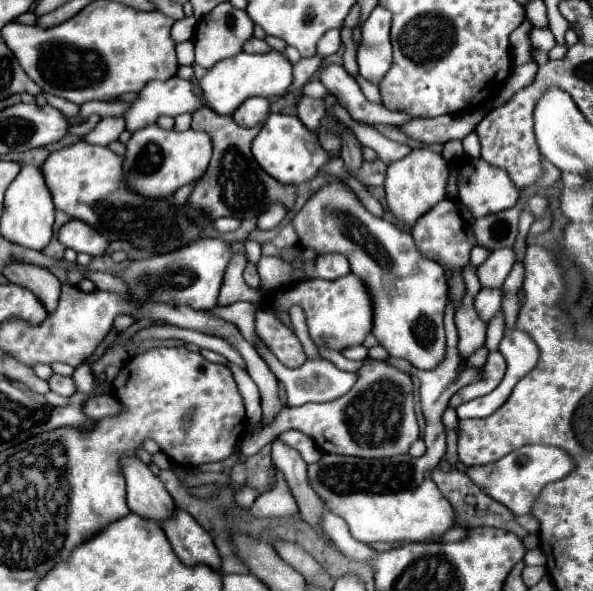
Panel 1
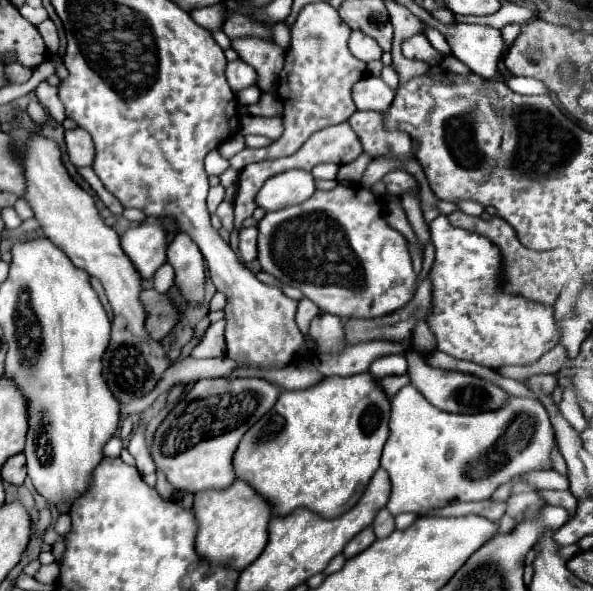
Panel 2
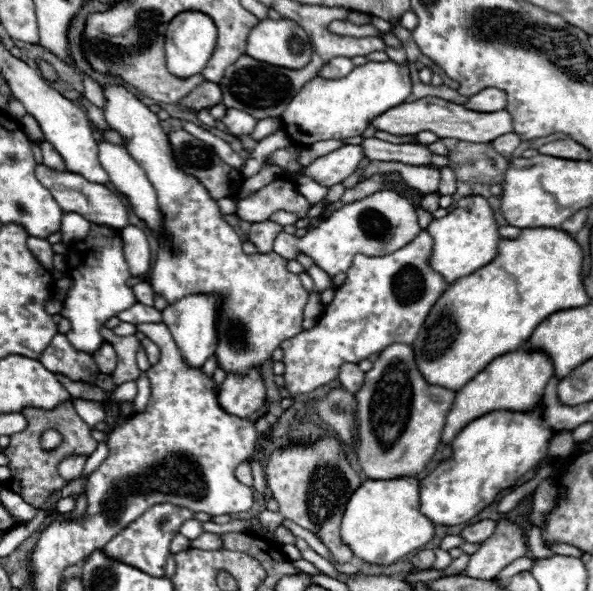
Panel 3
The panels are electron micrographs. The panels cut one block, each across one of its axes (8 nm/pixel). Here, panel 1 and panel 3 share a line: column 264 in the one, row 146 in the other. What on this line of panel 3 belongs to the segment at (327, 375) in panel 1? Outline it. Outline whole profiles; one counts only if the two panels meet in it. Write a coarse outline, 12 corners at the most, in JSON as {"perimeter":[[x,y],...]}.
{"perimeter":[[348,144],[288,176],[308,174],[330,188],[342,184],[364,158]]}

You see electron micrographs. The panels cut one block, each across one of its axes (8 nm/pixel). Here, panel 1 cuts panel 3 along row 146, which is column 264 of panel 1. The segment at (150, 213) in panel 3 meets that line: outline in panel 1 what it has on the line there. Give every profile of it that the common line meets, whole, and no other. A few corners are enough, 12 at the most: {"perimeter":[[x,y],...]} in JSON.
{"perimeter":[[248,98],[234,122],[242,128],[262,126],[270,116],[266,98]]}

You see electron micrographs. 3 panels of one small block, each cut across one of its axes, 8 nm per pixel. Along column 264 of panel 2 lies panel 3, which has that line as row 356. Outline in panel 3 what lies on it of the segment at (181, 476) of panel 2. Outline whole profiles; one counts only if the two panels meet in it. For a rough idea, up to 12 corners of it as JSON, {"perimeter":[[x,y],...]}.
{"perimeter":[[410,344],[356,392],[370,480],[422,474],[456,392],[426,384]]}

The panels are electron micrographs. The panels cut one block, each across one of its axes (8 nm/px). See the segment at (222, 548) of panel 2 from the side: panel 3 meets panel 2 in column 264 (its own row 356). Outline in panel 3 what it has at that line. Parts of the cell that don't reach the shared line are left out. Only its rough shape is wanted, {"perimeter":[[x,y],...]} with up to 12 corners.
{"perimeter":[[524,348],[492,360],[460,392],[442,442],[472,420],[526,412],[552,364]]}

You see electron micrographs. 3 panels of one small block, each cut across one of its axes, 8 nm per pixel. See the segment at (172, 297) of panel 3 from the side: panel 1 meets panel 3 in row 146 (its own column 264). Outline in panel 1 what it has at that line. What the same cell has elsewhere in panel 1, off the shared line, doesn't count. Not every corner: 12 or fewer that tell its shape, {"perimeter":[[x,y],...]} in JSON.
{"perimeter":[[268,116],[256,162],[282,184],[310,182],[330,160],[298,116]]}

